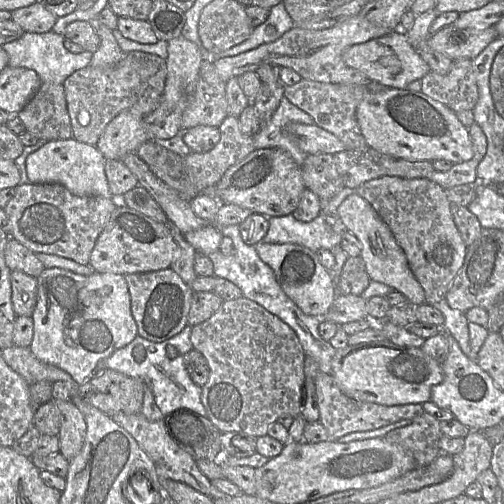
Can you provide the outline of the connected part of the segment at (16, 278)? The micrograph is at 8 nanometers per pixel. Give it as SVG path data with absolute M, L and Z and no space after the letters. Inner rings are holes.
M11 271L11 301L17 316L32 316L37 302L37 279L21 271Z

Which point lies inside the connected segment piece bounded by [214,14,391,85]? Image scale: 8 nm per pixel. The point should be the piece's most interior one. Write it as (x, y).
(316, 55)

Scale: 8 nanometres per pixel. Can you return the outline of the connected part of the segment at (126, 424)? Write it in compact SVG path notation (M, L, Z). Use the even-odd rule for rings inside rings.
M122 412L115 413L111 416L112 420L128 431L138 442L139 446L149 455L154 462L161 484L161 477L185 483L196 491L203 493L213 500L226 499L228 496L213 486L211 481L200 471L195 459L180 448L167 432L163 419L160 421L149 421L141 413L127 415Z

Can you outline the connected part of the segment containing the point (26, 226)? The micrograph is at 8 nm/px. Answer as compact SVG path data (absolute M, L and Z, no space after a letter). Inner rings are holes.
M23 183L15 187L15 194L3 208L10 222L10 238L21 243L30 251L57 255L78 264L89 263L91 251L99 234L116 209L111 198L102 196L76 196L57 183Z

